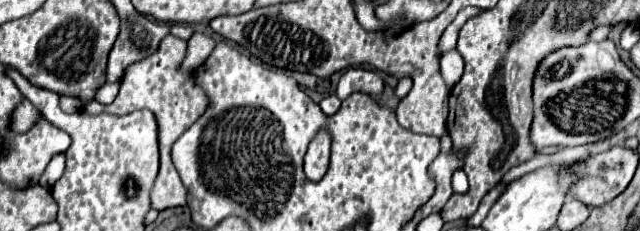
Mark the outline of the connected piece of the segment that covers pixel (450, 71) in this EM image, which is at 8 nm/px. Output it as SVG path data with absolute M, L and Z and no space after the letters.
M453 49L441 57L441 75L451 89L463 75L463 57Z

